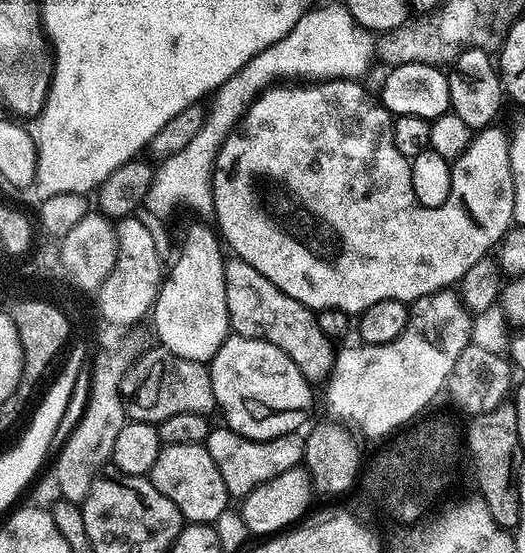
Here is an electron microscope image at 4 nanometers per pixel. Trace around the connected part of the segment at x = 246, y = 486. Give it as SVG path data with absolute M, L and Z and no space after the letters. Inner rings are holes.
M224 424L214 425L203 444L207 452L211 452L211 460L215 460L215 468L219 468L219 476L223 476L223 484L227 484L233 500L246 498L259 484L267 484L267 480L275 480L275 476L301 466L305 450L305 438L300 433L275 436L271 440L251 440Z

